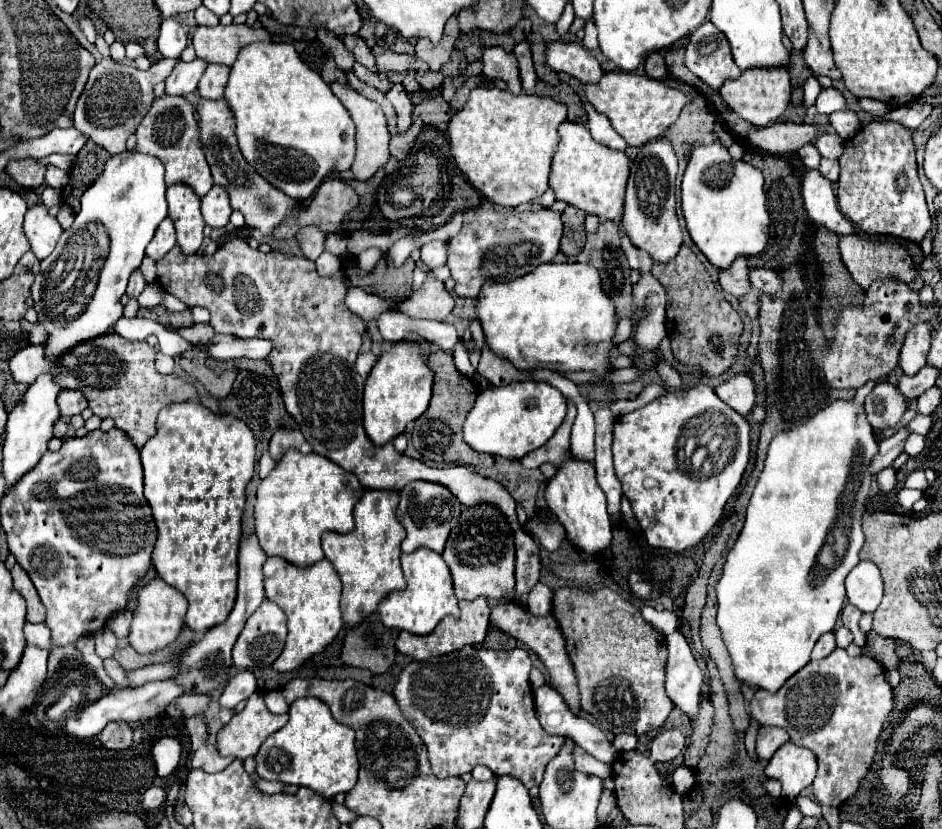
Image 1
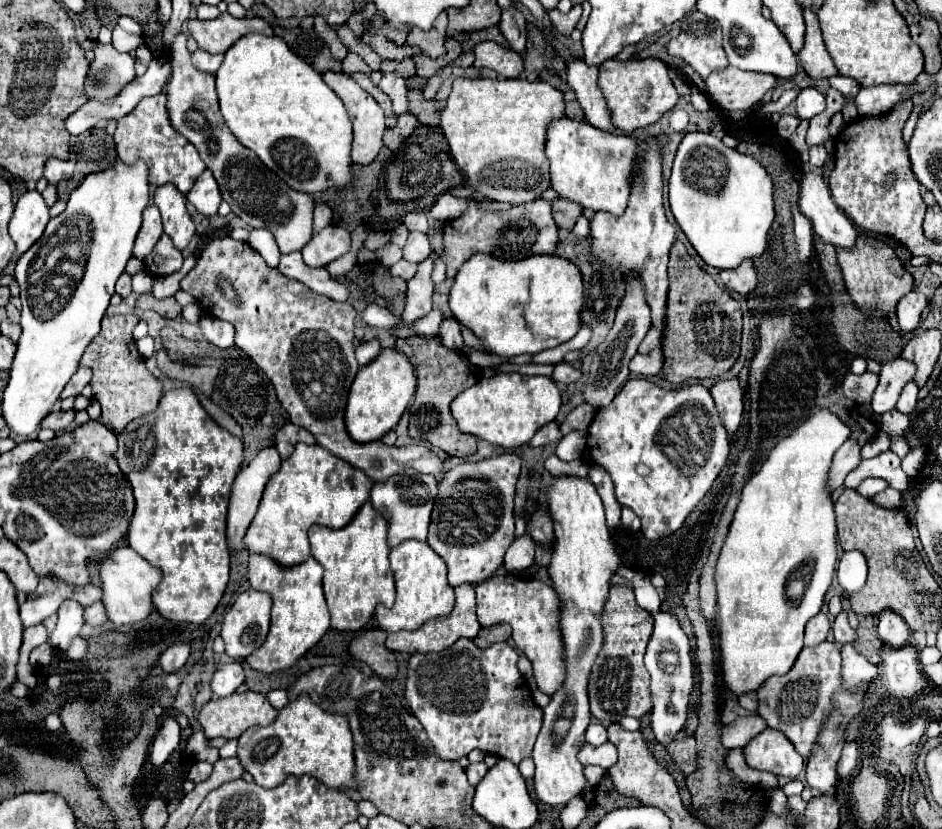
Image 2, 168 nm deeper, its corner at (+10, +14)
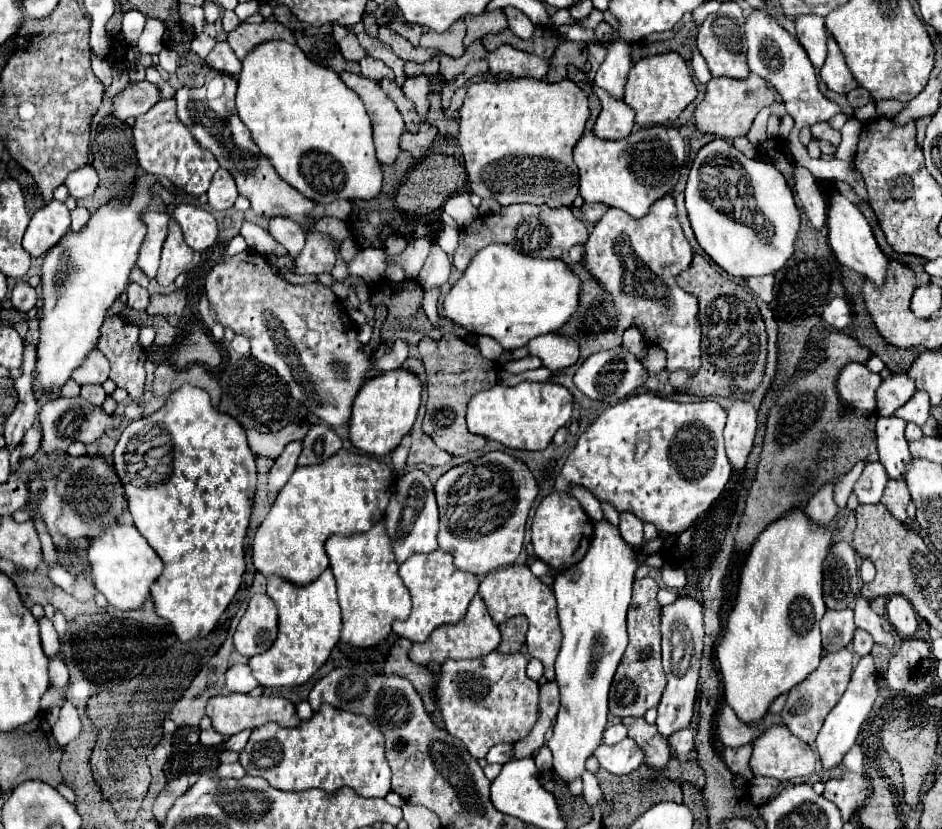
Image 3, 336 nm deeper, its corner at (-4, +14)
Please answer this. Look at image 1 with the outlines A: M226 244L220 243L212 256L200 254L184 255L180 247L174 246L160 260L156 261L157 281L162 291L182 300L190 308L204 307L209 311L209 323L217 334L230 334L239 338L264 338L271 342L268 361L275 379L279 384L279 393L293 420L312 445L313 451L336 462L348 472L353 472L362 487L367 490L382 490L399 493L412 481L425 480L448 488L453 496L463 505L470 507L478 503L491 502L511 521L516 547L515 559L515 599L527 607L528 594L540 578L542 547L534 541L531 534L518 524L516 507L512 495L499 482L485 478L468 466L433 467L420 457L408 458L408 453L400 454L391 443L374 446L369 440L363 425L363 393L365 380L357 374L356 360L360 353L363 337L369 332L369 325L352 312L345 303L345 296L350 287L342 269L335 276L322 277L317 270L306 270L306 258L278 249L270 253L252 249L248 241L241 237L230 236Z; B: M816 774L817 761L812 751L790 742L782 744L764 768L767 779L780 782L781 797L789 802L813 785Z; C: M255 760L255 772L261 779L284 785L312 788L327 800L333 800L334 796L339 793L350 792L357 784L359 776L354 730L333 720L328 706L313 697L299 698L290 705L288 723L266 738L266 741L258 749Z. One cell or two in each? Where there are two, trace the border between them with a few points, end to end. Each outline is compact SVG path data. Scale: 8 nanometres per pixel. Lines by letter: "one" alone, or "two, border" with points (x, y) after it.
A: one
B: one
C: one

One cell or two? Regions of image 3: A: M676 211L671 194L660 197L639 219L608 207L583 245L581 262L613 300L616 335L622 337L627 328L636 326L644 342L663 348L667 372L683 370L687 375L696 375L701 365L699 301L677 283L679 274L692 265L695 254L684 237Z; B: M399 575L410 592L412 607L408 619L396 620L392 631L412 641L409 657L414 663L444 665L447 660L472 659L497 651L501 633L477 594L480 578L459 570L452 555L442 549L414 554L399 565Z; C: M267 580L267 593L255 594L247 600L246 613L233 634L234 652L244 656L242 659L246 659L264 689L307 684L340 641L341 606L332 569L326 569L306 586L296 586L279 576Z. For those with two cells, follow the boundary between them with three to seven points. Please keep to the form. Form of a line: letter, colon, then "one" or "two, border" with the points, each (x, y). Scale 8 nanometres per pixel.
A: one
B: two, border (476, 593), (467, 605), (465, 613), (458, 621), (440, 624), (426, 639), (413, 643)
C: two, border (267, 593), (277, 611), (276, 637), (269, 648), (246, 659)

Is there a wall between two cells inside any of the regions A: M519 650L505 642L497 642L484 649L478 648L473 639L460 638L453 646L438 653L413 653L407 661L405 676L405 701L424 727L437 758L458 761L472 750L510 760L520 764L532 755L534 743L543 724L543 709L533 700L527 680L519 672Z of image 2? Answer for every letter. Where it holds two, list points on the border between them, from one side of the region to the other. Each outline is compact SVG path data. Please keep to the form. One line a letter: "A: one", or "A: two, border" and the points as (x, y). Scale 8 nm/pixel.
A: one

